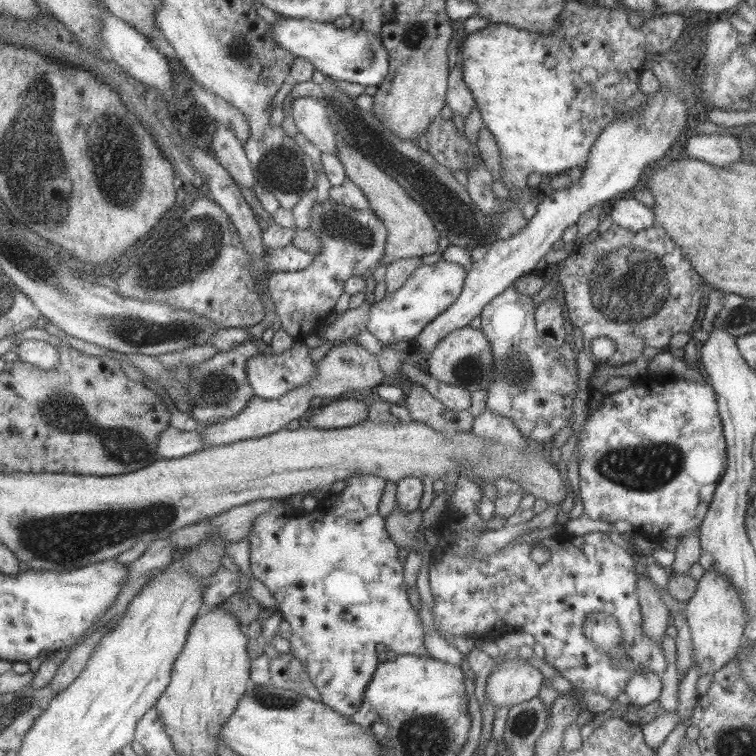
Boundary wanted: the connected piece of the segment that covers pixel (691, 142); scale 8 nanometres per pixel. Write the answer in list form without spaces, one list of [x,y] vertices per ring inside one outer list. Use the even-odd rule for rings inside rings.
[[[727,133],[689,135],[683,146],[683,152],[689,158],[699,159],[715,166],[725,166],[739,161],[741,151],[737,139]]]

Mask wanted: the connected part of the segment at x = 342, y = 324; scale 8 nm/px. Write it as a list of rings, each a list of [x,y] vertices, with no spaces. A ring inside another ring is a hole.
[[[364,300],[355,309],[347,309],[331,324],[323,329],[323,342],[343,341],[351,339],[361,331],[365,331],[371,304]]]

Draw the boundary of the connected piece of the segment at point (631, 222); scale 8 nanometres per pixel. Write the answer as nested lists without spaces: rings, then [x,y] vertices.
[[[629,198],[629,200],[619,200],[611,208],[609,212],[611,220],[627,230],[637,232],[655,224],[653,209],[649,208],[646,202]]]

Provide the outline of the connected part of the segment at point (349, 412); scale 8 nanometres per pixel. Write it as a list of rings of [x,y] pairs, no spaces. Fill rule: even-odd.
[[[326,400],[317,409],[311,409],[302,419],[301,425],[318,429],[357,425],[367,419],[367,408],[365,400]]]

